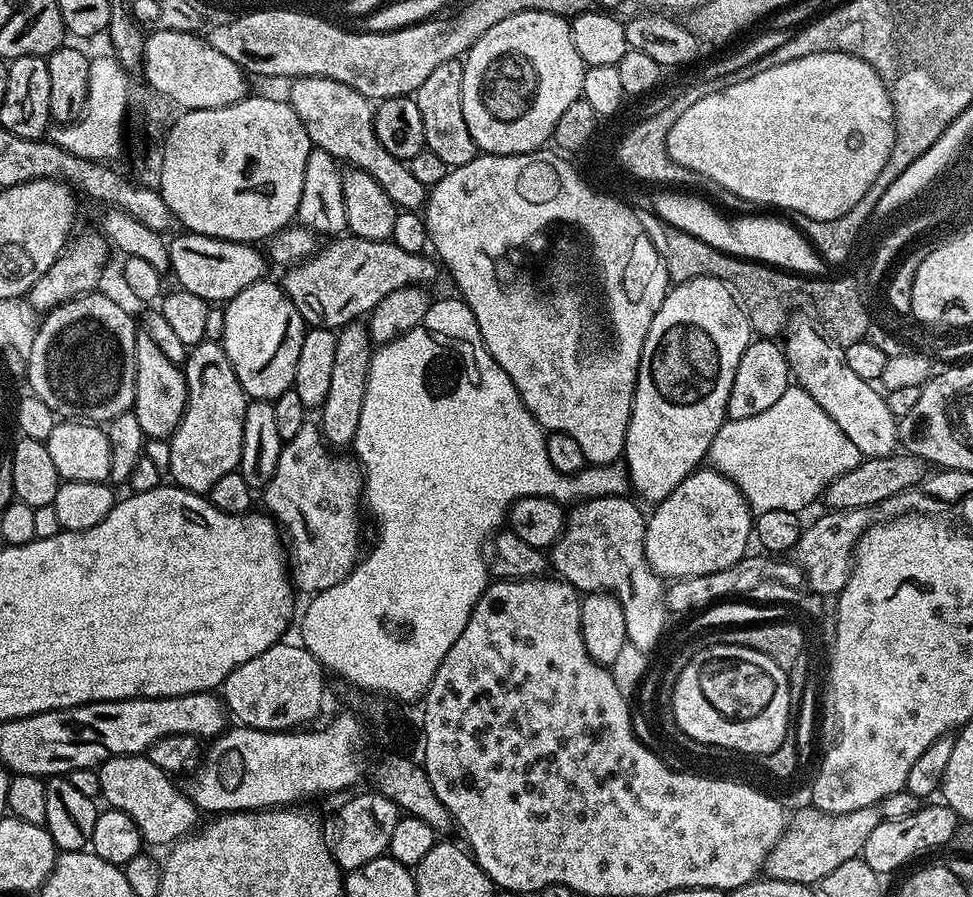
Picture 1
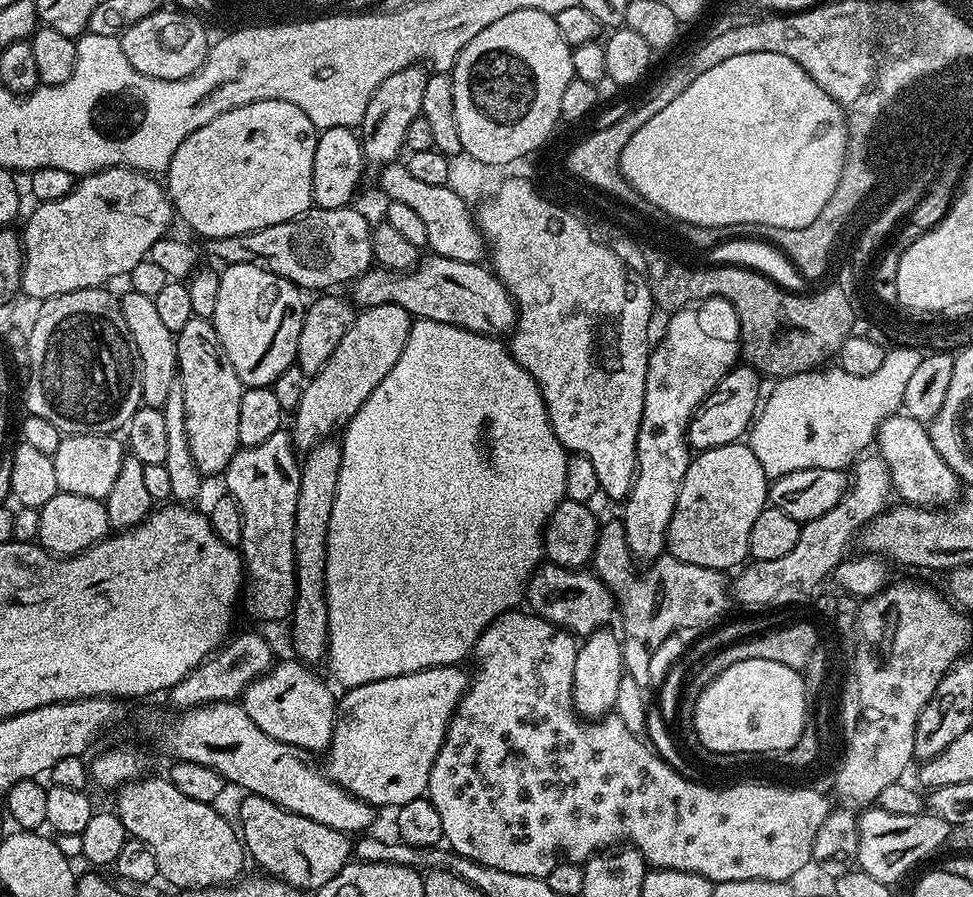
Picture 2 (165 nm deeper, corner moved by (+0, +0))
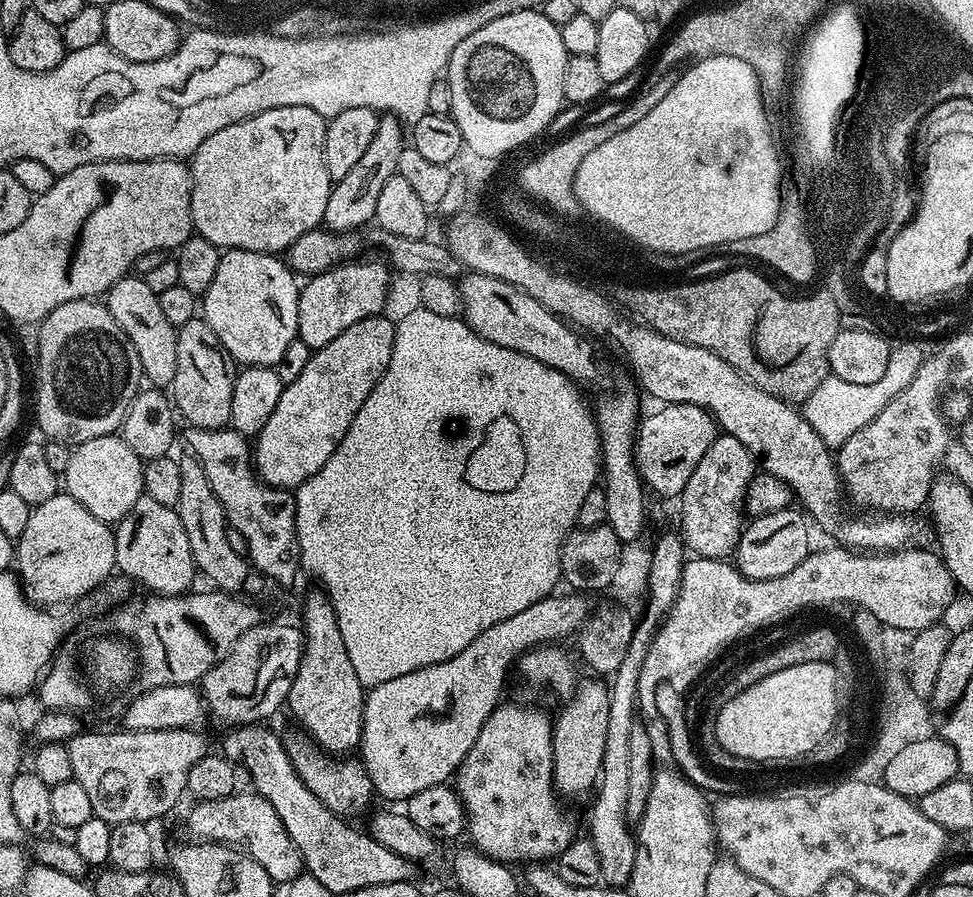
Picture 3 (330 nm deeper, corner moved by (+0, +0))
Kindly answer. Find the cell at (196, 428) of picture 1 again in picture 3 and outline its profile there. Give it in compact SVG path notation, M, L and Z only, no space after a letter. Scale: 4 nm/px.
M203 318L186 322L176 333L178 342L178 366L174 370L174 382L170 386L170 399L185 425L206 430L229 427L230 401L234 398L234 382L237 365L222 346L218 334L210 330Z

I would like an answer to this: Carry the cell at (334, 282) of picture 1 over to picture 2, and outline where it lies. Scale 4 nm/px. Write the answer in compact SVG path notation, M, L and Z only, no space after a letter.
M428 254L415 268L403 272L373 266L351 285L350 300L357 309L397 304L414 318L446 322L483 336L500 338L503 332L504 335L511 333L516 326L516 304L491 267L484 265L483 268L482 265L480 262L454 262L454 258Z

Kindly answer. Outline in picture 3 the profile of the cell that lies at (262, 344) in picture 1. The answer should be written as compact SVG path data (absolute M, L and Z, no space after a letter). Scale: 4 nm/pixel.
M241 248L227 249L218 262L218 271L214 274L214 282L210 282L210 290L202 297L202 318L218 334L222 346L228 351L237 365L266 366L276 365L278 358L290 342L297 339L298 330L298 298L301 285L296 284L297 277L279 255L267 252L251 252Z

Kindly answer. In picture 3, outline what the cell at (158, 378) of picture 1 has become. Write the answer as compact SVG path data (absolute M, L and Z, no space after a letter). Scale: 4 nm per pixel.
M129 274L108 288L106 303L114 322L118 322L138 354L143 379L153 388L167 389L174 382L174 370L178 366L178 329L164 317L157 292L146 286L143 275Z

